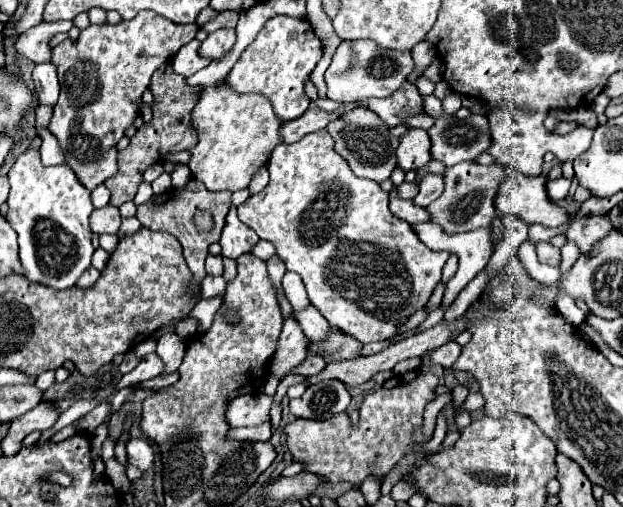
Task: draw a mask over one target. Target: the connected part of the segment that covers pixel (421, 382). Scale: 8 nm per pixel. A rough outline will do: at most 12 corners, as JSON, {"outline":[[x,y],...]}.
{"outline":[[394,375],[346,413],[286,425],[306,471],[360,485],[410,443],[424,453],[422,411],[438,379]]}

